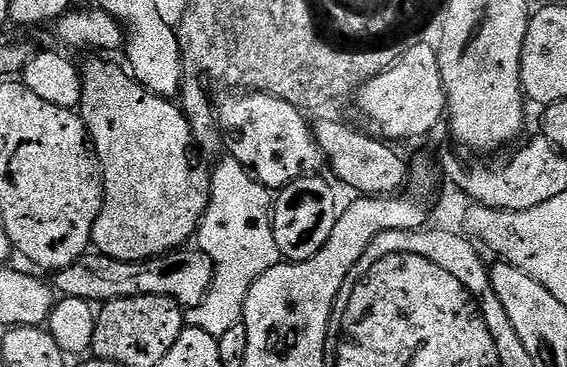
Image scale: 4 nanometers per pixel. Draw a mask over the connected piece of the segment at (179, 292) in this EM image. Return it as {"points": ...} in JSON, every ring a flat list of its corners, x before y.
{"points":[[176,249,156,259,117,261,98,253,81,256,73,265,54,272,53,286,60,296,86,299,92,305,112,303,114,299,129,297,169,297,186,309,195,307,209,293,215,266,205,252]]}

